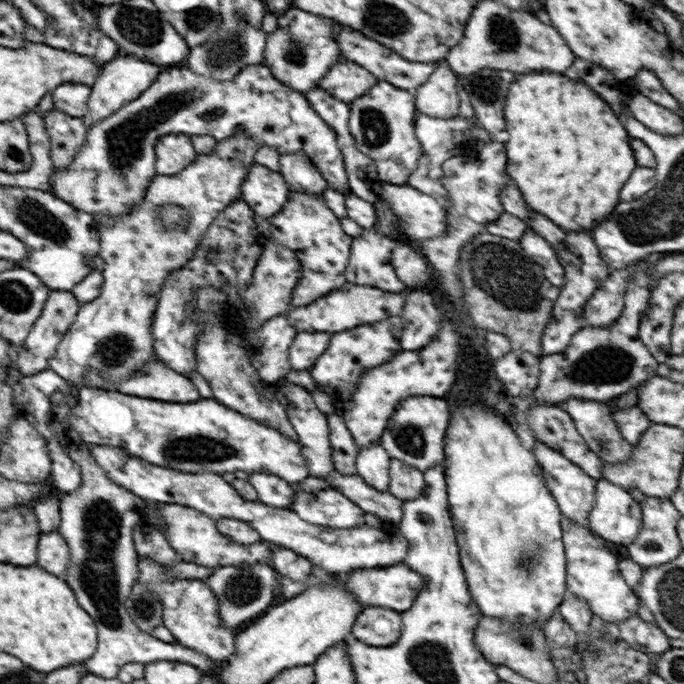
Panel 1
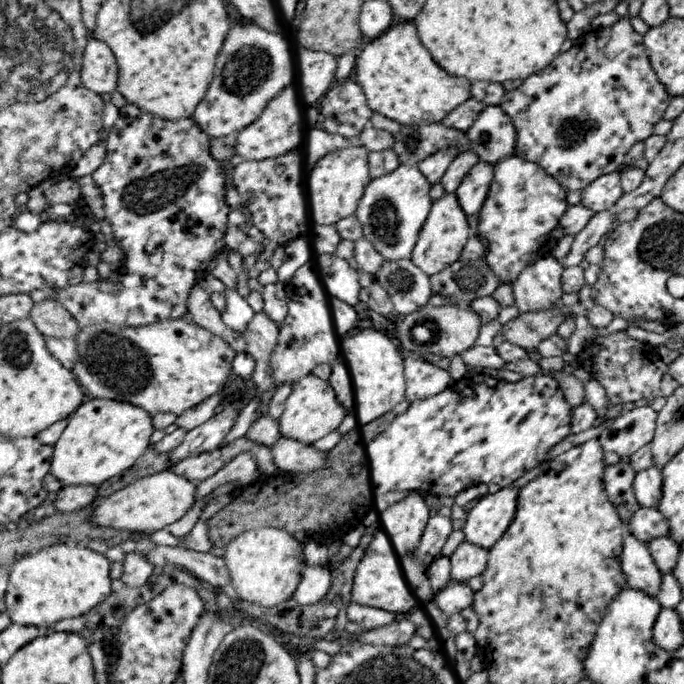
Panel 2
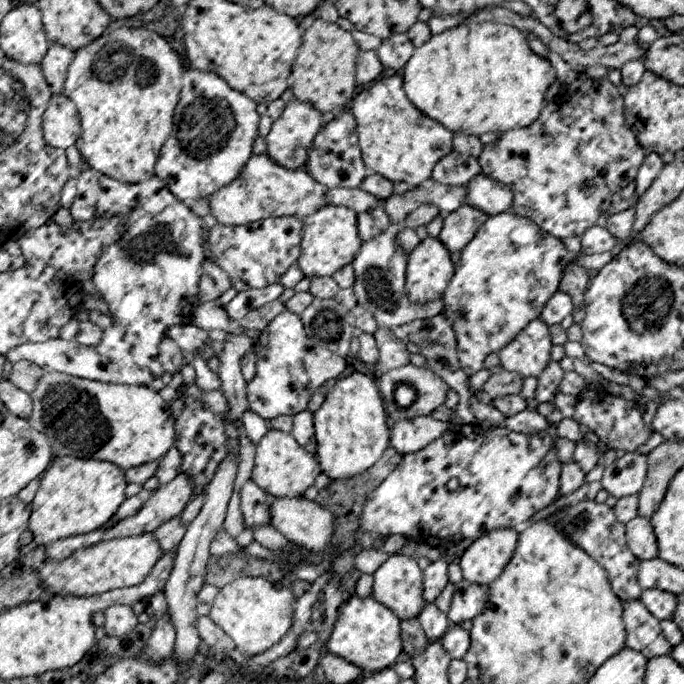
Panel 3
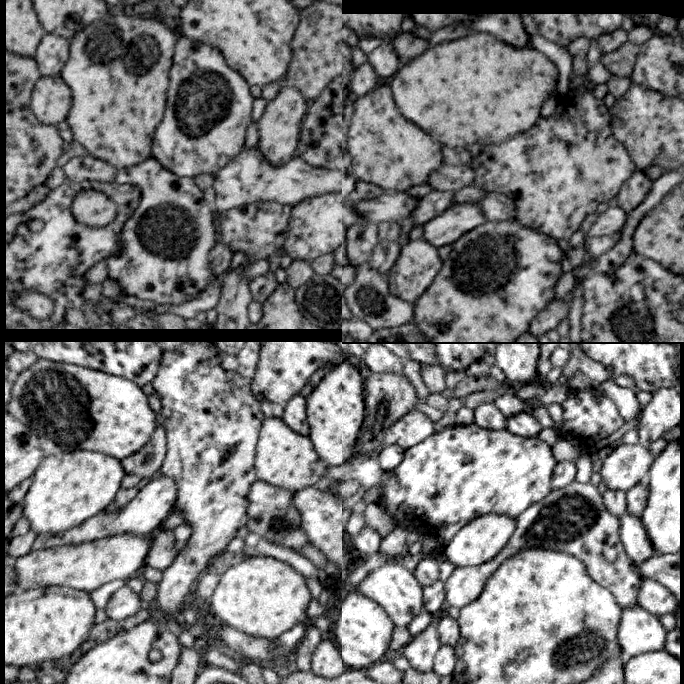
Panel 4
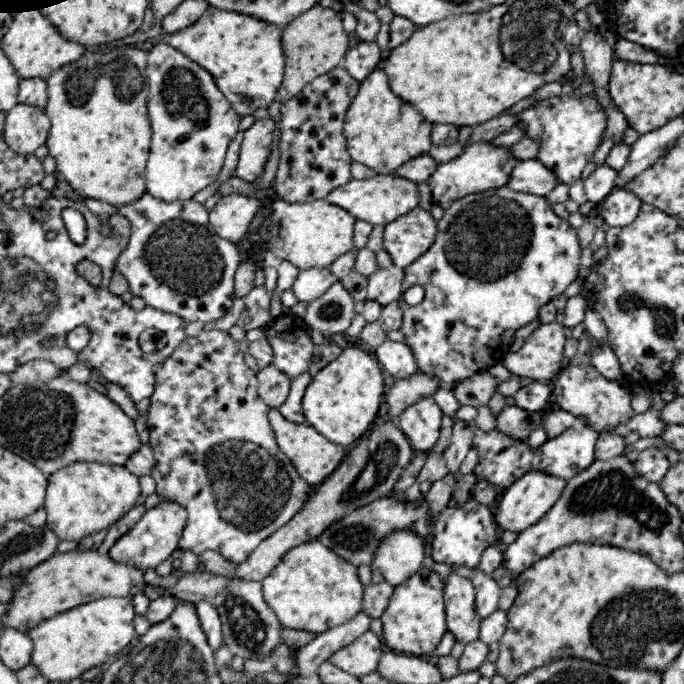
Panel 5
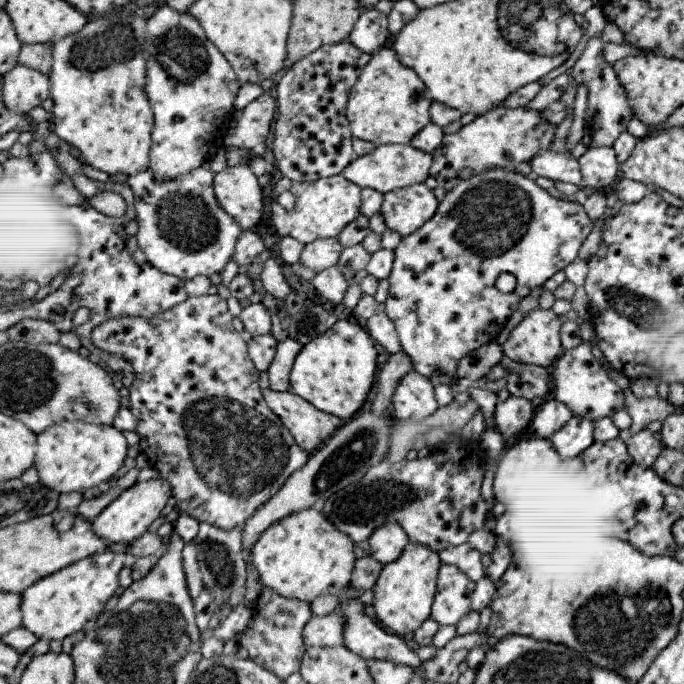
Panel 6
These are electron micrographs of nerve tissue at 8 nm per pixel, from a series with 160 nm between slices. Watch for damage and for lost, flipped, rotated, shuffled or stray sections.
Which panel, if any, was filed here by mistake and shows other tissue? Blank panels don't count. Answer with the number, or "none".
1

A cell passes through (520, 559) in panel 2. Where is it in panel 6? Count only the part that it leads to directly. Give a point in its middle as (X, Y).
(619, 609)

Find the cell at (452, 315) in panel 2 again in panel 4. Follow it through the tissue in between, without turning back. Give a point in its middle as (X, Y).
(389, 397)

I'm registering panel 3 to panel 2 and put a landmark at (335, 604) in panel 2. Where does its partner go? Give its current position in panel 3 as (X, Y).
(309, 659)

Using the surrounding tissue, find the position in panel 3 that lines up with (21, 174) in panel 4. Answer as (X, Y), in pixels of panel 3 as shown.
(27, 195)

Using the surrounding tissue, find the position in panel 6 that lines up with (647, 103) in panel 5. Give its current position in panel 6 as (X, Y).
(646, 88)

